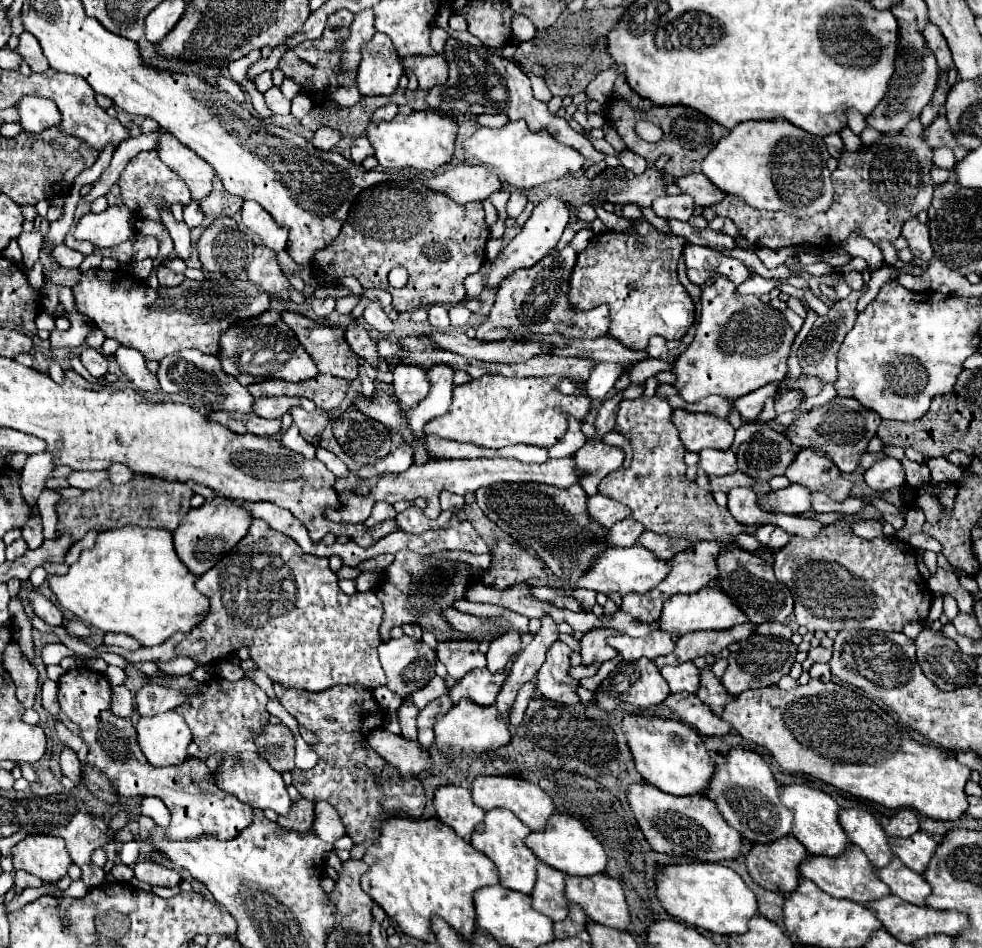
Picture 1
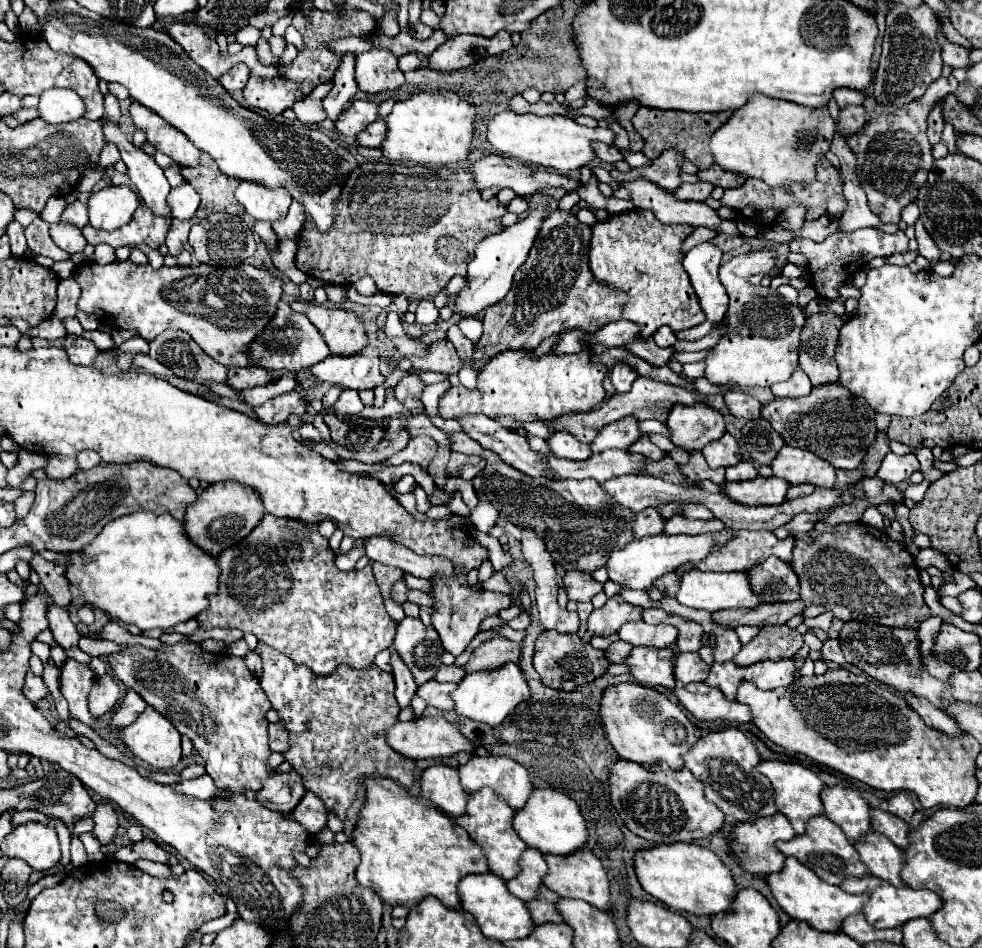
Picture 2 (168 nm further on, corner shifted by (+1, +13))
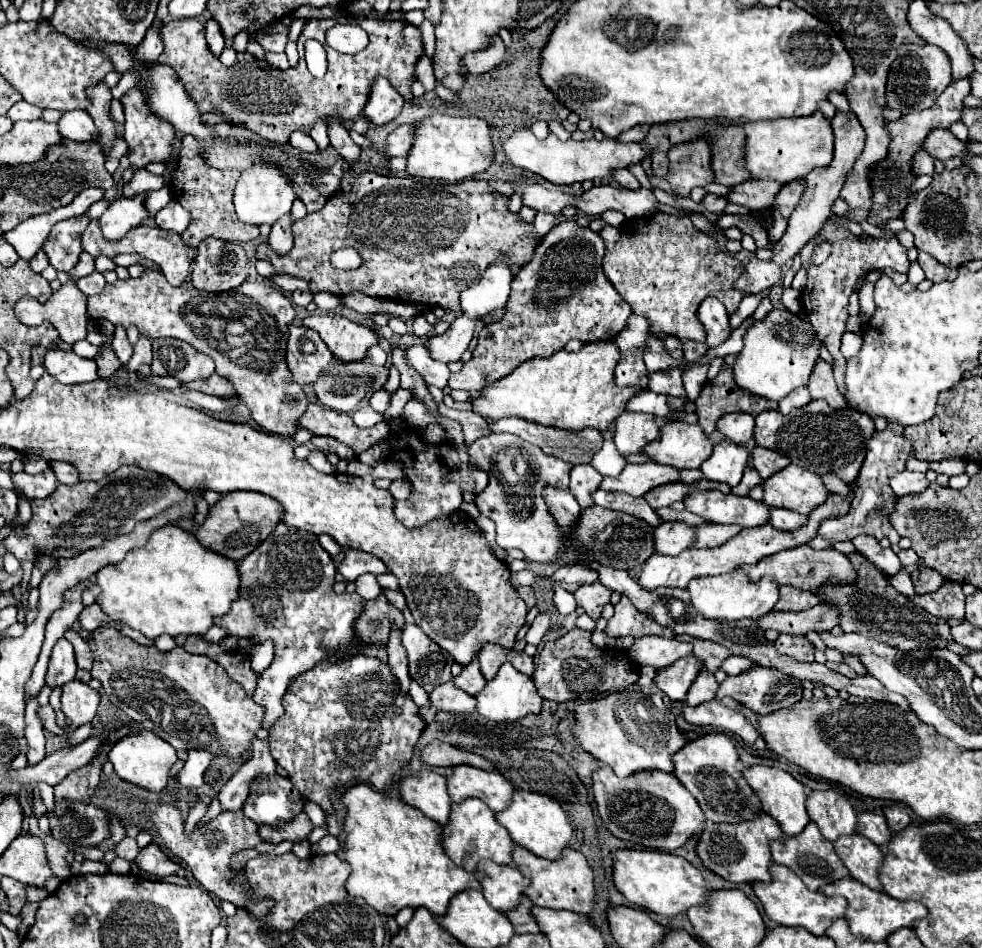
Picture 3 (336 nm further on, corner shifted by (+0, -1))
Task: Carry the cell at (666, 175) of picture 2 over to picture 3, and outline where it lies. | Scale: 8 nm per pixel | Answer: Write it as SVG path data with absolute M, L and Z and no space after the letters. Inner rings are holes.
M694 138L694 142L670 148L668 158L668 182L676 194L688 196L692 188L704 188L714 182L714 172L710 170L710 142L706 142L706 138Z

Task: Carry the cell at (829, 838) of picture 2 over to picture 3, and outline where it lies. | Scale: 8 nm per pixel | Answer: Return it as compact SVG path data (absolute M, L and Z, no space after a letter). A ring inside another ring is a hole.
M810 822L810 824L808 824L800 834L796 834L796 836L786 836L786 834L784 834L782 840L772 842L770 852L772 852L772 860L774 860L774 862L788 866L810 890L818 890L818 888L824 886L824 884L838 882L838 880L850 876L850 872L846 870L846 866L842 864L842 860L836 856L832 842L826 840L826 838L822 838L822 834L820 834L818 826L814 826L814 822Z

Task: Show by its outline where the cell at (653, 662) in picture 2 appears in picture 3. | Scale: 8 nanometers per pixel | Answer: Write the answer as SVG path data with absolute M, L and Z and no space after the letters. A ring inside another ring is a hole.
M694 656L680 658L678 662L674 662L674 666L658 670L654 684L662 692L666 692L670 696L670 700L684 700L686 692L690 690L692 682L696 680L700 670L702 670L702 664Z

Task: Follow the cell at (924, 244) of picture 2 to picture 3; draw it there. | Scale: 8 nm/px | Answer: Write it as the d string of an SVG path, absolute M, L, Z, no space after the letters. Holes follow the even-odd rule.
M920 252L920 254L918 254L918 264L920 264L920 268L924 270L926 278L932 280L934 284L936 284L936 282L942 282L942 280L948 278L950 268L942 266L940 262L936 262L936 260L934 260L930 254L926 254L926 252Z

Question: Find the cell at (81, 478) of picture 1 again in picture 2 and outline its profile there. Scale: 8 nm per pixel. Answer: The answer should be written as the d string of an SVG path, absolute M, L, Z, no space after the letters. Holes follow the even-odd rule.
M49 456L49 462L47 462L47 476L49 478L59 478L59 480L67 480L69 476L73 476L75 472L79 470L79 464L77 464L77 458L69 458L69 456Z

